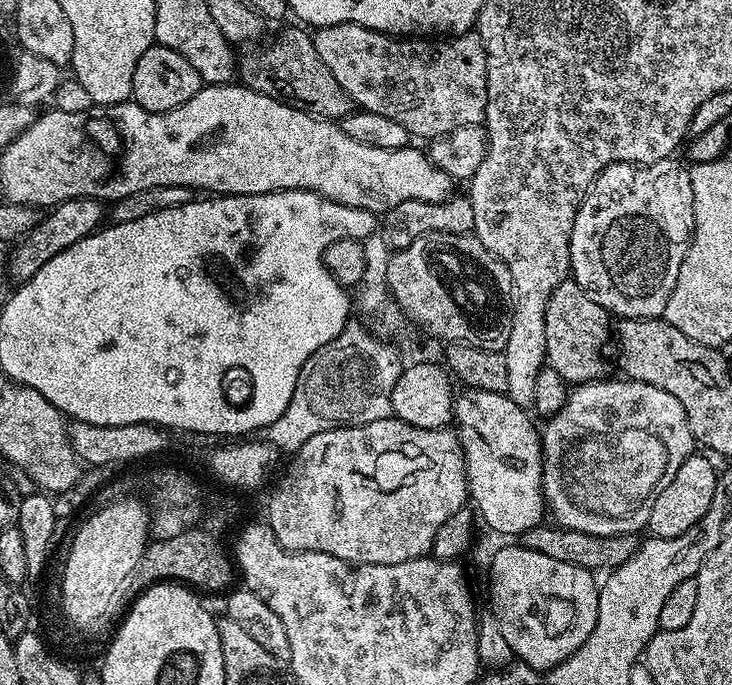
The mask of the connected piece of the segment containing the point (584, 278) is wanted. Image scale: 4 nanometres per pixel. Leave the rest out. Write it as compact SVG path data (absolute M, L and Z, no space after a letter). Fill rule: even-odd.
M676 158L643 166L612 164L600 171L576 211L570 236L571 279L613 317L630 320L663 317L695 229L692 173Z

